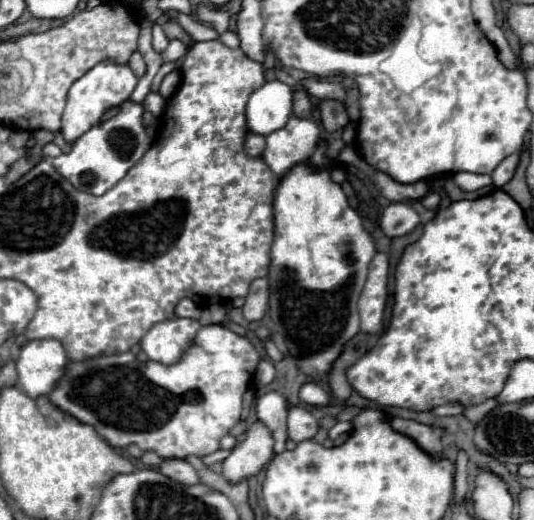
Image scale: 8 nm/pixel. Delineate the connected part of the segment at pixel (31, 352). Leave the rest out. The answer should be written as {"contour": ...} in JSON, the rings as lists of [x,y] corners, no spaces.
{"contour":[[[34,339],[20,347],[16,359],[18,387],[30,395],[48,395],[66,367],[66,351],[56,339]]]}

